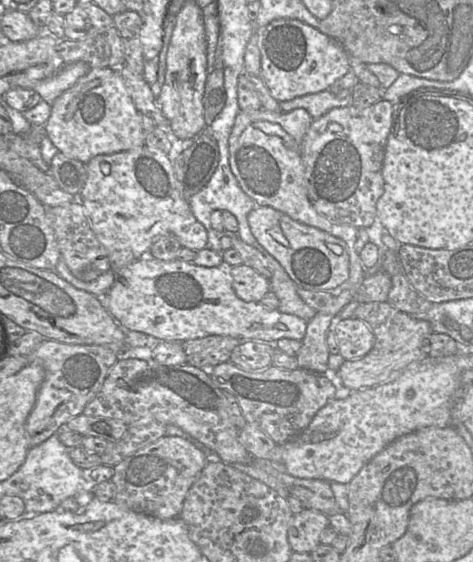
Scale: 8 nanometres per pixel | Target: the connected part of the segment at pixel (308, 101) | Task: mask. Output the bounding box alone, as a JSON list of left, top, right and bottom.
[279,90,352,119]

